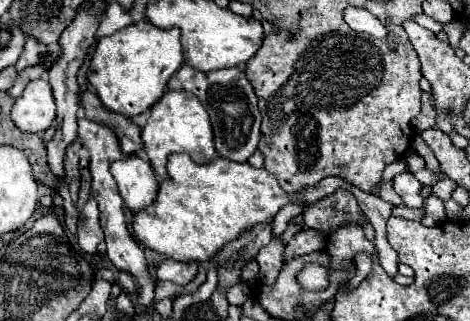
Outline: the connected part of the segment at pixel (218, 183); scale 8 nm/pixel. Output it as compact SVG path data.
M172 154L168 160L168 180L160 182L156 202L146 210L132 216L134 232L140 242L172 260L180 262L206 262L224 244L236 240L242 232L256 224L270 224L276 212L290 203L313 204L318 198L326 198L338 188L350 190L362 212L370 218L374 226L374 248L378 250L378 260L388 276L398 274L398 258L386 240L386 222L392 216L392 204L384 202L380 196L366 194L346 178L328 176L316 186L305 188L301 193L282 196L282 188L276 176L270 176L264 168L254 168L248 162L232 162L222 156L214 158L210 164L194 164L186 154Z

